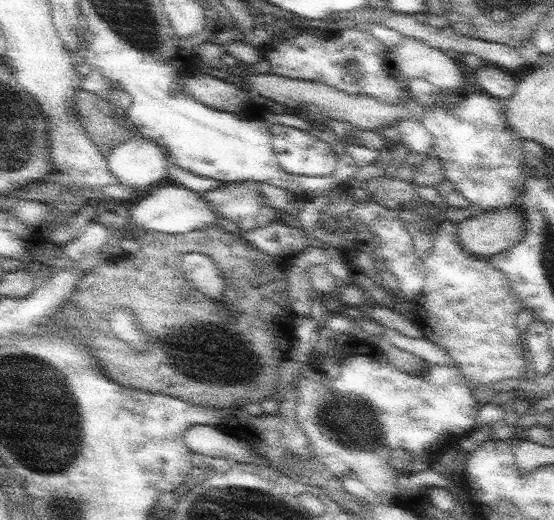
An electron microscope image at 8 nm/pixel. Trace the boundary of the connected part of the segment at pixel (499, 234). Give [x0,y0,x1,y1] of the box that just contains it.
[458,201,526,258]

